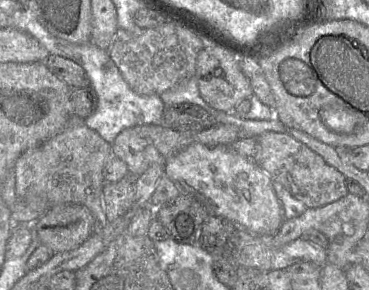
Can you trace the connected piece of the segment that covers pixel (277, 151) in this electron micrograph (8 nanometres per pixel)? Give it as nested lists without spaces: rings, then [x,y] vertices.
[[[265,132],[257,137],[255,162],[307,208],[318,208],[339,200],[348,193],[346,177],[309,147],[288,132]]]

